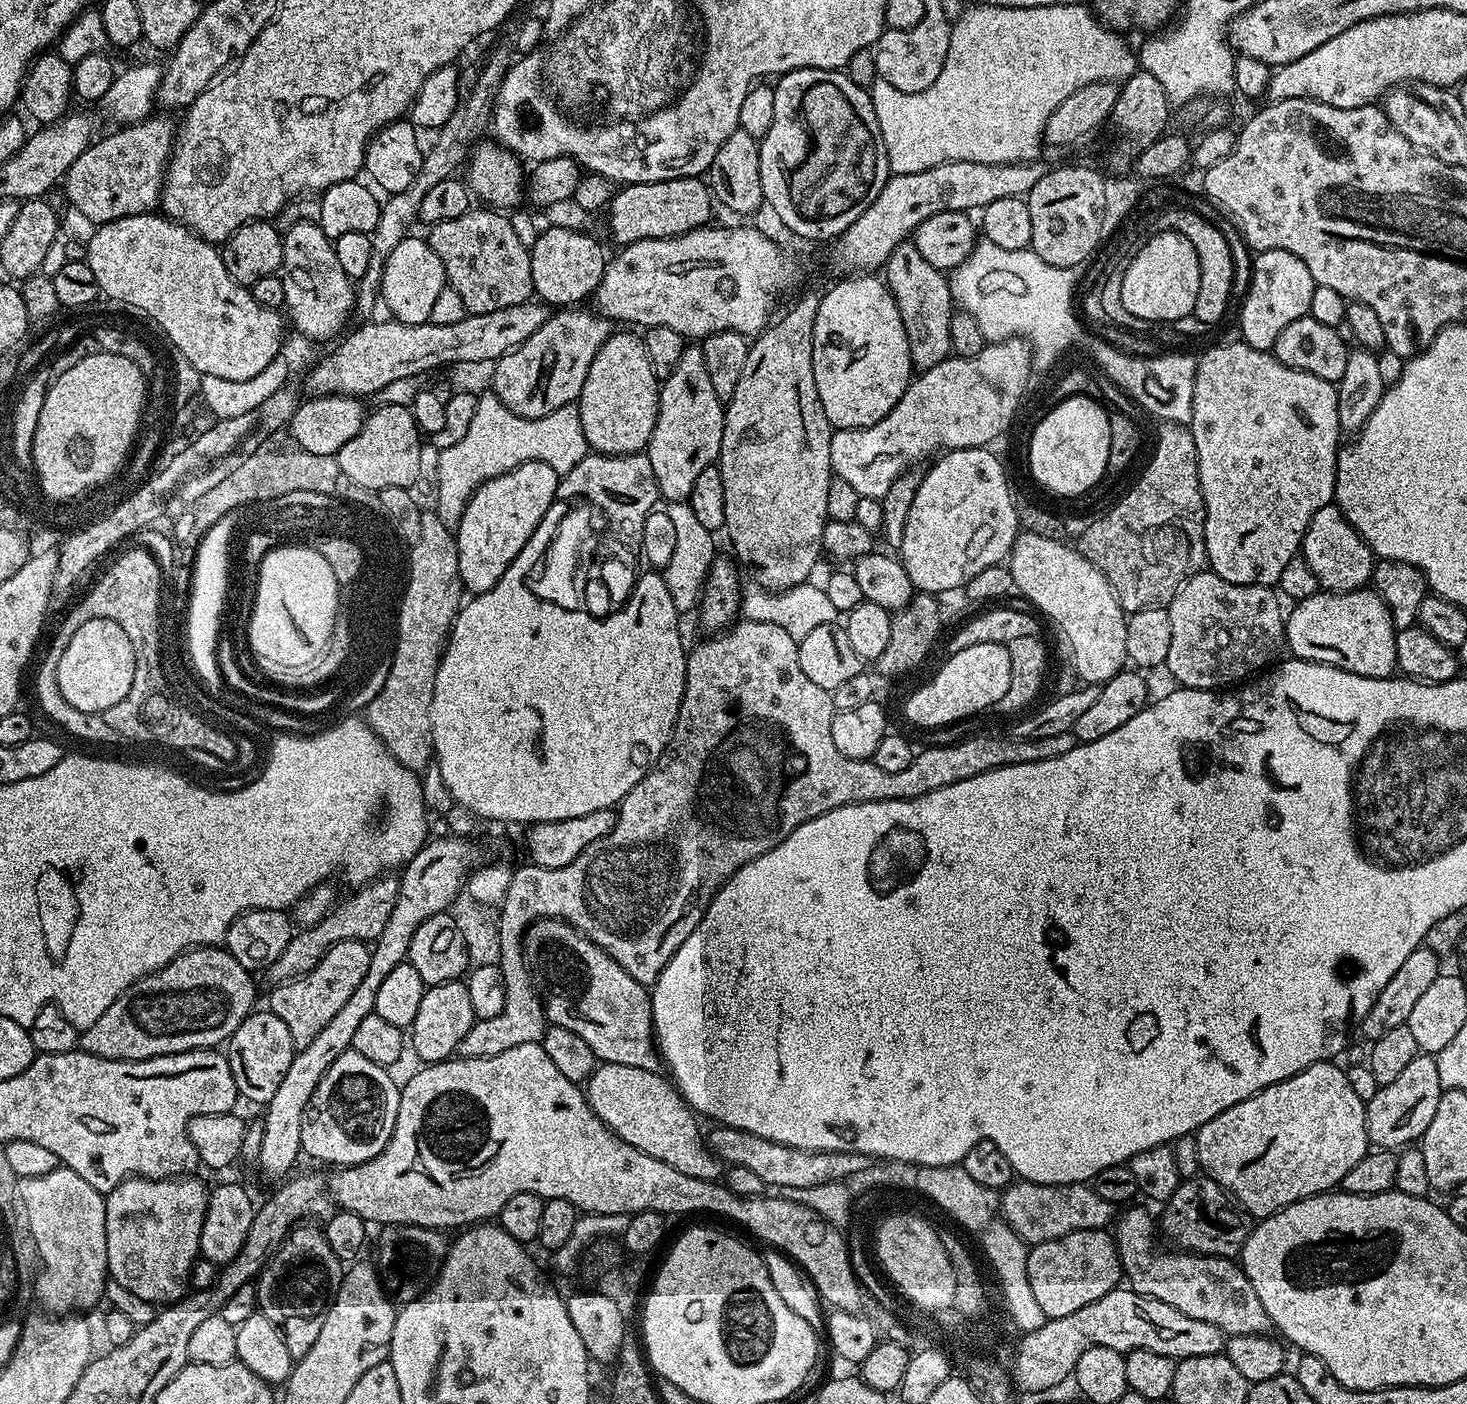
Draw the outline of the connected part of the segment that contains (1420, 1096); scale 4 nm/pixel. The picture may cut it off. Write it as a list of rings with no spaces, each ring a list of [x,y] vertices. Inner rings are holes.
[[[1417,1054],[1414,1062],[1394,1078],[1394,1082],[1381,1084],[1379,1090],[1366,1102],[1366,1134],[1368,1143],[1376,1150],[1400,1150],[1412,1146],[1423,1136],[1426,1126],[1434,1119],[1440,1096],[1445,1092],[1438,1082],[1435,1055]]]

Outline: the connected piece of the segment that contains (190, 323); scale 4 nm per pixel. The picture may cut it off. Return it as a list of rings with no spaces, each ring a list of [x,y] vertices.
[[[152,212],[123,216],[109,224],[99,225],[95,231],[86,240],[87,262],[101,293],[145,312],[168,335],[169,342],[178,350],[176,352],[188,359],[201,376],[242,382],[246,378],[254,378],[254,374],[262,374],[262,370],[281,355],[280,343],[284,340],[285,324],[281,313],[254,302],[251,291],[230,278],[217,245],[196,235],[179,220],[170,220],[163,214]]]

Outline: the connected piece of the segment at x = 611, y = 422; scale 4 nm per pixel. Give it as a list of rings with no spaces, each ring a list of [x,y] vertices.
[[[613,331],[598,354],[594,354],[590,374],[586,374],[586,382],[582,382],[578,401],[582,434],[586,434],[589,449],[601,456],[629,456],[644,452],[650,434],[654,434],[661,381],[656,379],[643,339],[632,332],[635,331]]]

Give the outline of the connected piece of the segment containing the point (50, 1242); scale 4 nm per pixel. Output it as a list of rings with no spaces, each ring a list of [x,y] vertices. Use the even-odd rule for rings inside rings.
[[[63,1166],[50,1170],[50,1174],[42,1174],[42,1178],[26,1178],[19,1181],[19,1195],[21,1201],[24,1201],[27,1207],[27,1217],[29,1218],[29,1232],[32,1235],[34,1242],[37,1244],[37,1254],[42,1255],[47,1264],[47,1272],[44,1275],[44,1280],[40,1280],[40,1295],[35,1298],[41,1305],[44,1305],[43,1311],[48,1314],[76,1314],[80,1308],[92,1308],[106,1292],[106,1281],[109,1279],[108,1271],[108,1255],[106,1254],[106,1210],[104,1202],[106,1199],[105,1193],[94,1190],[94,1186],[90,1186],[90,1182],[86,1182],[86,1178],[78,1178],[78,1174],[74,1174],[74,1170]]]

